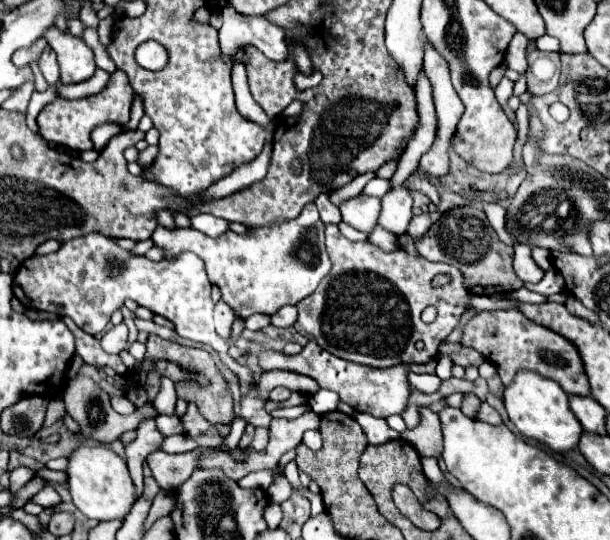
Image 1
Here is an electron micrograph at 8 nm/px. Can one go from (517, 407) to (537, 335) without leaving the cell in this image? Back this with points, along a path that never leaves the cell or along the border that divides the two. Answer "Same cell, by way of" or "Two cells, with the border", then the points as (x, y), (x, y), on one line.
Two cells, with the border (506, 386), (512, 384), (518, 372), (530, 371), (536, 372), (537, 375), (544, 378), (554, 380), (569, 395)

